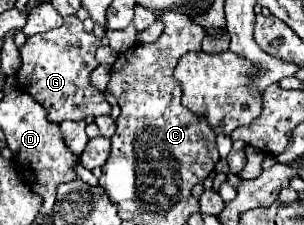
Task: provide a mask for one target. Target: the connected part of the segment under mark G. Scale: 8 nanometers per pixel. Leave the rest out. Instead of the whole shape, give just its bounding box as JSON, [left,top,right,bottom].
[16,16,110,124]

